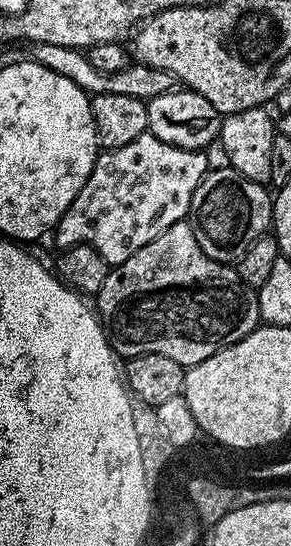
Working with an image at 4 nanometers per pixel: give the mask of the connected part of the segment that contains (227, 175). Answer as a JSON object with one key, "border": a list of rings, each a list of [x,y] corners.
{"border":[[[223,164],[220,170],[208,169],[193,192],[189,221],[205,256],[220,264],[238,263],[251,245],[272,229],[272,191],[264,183],[241,176],[241,172],[232,170],[230,165]]]}

